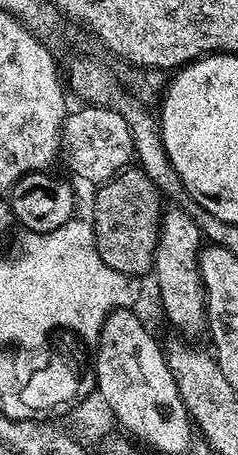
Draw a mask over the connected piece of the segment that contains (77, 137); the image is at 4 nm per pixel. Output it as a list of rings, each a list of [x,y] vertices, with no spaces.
[[[91,105],[84,106],[78,113],[65,114],[64,126],[60,128],[60,146],[62,159],[68,162],[69,169],[91,185],[113,179],[133,162],[135,153],[130,127],[119,113],[110,108]]]

